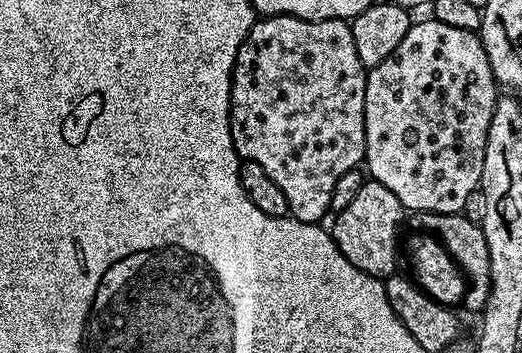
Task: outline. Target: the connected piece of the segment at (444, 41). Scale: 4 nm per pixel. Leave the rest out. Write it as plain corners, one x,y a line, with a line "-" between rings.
432,19
418,20
403,35
403,43
383,59
375,68
368,70
365,79
365,160
364,168
368,176
374,181
383,183
395,199
406,210
413,209
418,213
461,213
464,205
472,199
481,188
481,176
483,175
483,159
487,147
487,131
491,127
491,115
495,111
495,103
499,96
499,86
493,72
491,63
487,59
487,51
483,47
480,36
471,31
463,31
463,27
447,27
447,23
439,23

